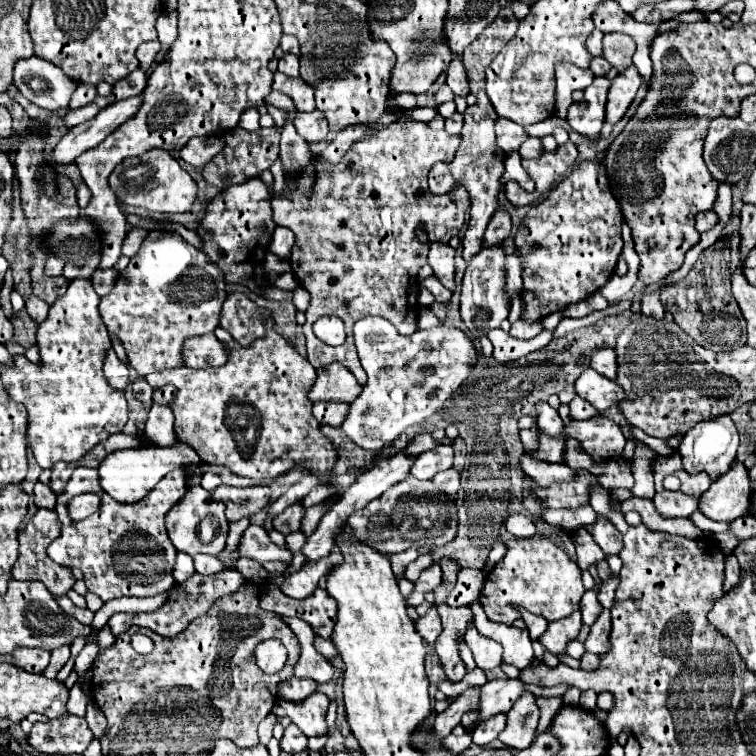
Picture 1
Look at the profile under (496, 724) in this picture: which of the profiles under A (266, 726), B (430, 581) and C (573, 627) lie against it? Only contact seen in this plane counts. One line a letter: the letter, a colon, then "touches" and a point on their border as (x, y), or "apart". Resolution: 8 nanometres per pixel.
A: apart
B: apart
C: apart

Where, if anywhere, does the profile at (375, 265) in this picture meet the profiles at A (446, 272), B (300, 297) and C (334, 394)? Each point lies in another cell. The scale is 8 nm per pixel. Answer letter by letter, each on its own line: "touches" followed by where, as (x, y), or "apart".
A: touches (427, 253)
B: touches (309, 294)
C: touches (346, 369)

